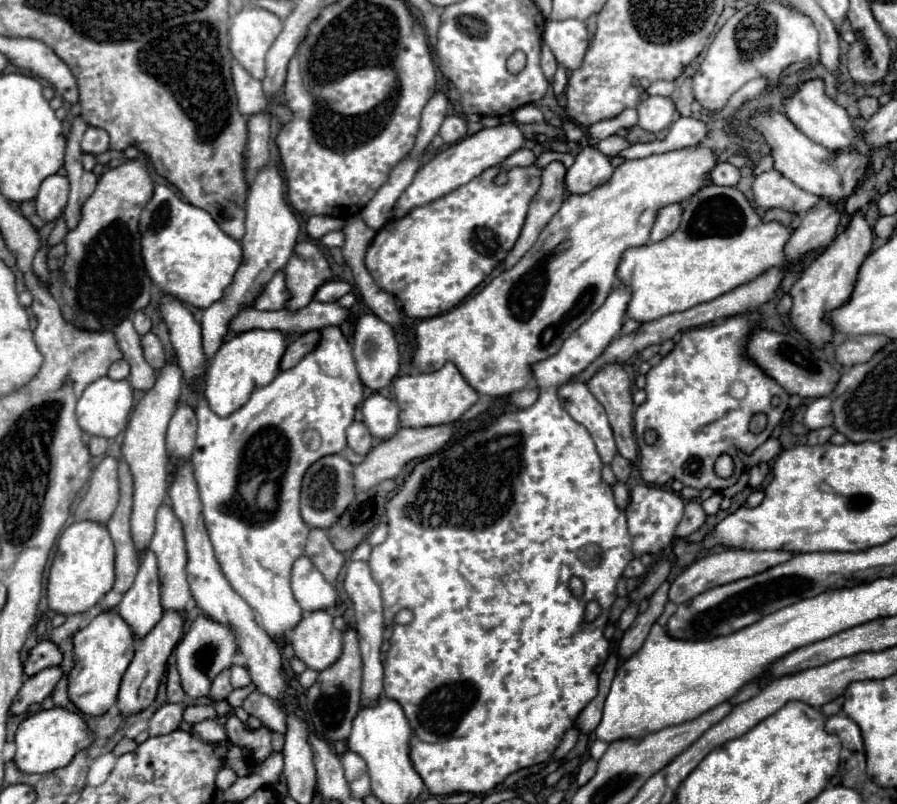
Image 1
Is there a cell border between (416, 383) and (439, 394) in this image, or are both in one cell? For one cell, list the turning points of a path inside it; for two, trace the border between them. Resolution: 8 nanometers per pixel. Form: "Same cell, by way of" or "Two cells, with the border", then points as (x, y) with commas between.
Same cell, by way of (429, 390)

